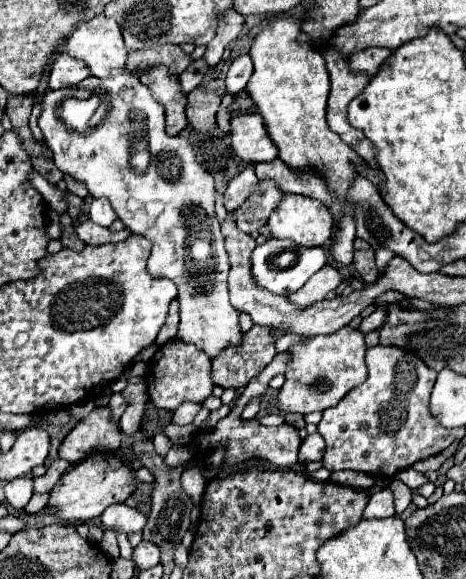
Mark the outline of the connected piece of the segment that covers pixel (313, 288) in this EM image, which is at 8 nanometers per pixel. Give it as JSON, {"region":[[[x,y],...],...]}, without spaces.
{"region":[[[323,266],[323,270],[319,270],[317,274],[313,274],[305,286],[301,290],[297,290],[295,294],[289,294],[289,300],[295,304],[295,306],[301,306],[301,308],[309,308],[321,300],[325,300],[327,292],[335,290],[339,284],[343,282],[341,274],[337,268],[333,266]]]}

